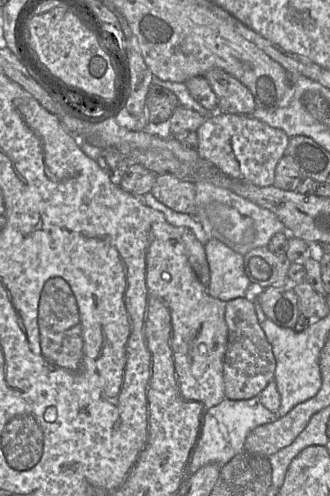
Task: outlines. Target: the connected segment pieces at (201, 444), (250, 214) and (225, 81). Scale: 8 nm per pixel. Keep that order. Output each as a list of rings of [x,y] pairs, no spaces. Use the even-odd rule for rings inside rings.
[[[258,396],[246,400],[225,398],[218,405],[210,408],[204,417],[199,439],[187,466],[187,476],[207,464],[225,465],[235,456],[245,451],[246,437],[252,430],[277,419],[278,414],[265,408]]]
[[[208,182],[195,183],[195,217],[210,238],[216,238],[241,255],[267,246],[271,238],[285,231],[285,225],[270,210],[262,208],[237,194]]]
[[[215,68],[204,74],[218,99],[218,112],[250,115],[256,109],[250,90],[235,77]]]

